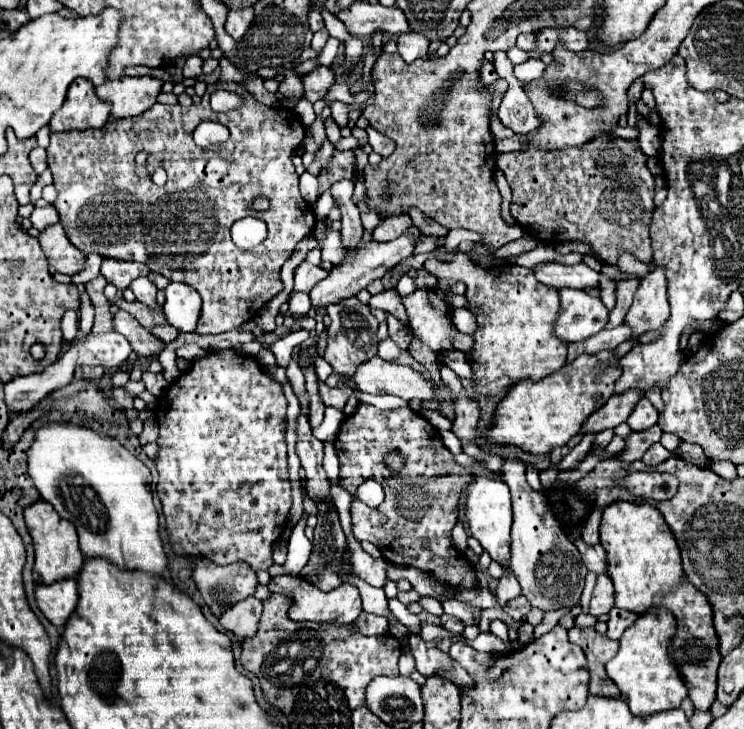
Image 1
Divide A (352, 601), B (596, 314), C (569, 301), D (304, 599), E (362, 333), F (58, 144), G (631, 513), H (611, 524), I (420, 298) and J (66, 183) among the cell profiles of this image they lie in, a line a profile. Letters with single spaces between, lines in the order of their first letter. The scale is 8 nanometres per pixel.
A D
B C
E
F J
G H
I

